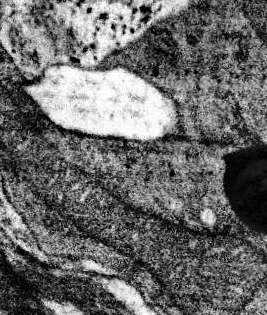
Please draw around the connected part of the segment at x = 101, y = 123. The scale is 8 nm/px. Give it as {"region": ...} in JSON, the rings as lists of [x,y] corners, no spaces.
{"region":[[[72,64],[48,66],[38,80],[20,84],[20,90],[54,126],[66,132],[136,142],[156,142],[170,134],[180,134],[176,102],[126,66],[96,70]]]}

